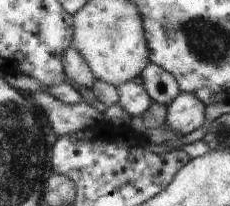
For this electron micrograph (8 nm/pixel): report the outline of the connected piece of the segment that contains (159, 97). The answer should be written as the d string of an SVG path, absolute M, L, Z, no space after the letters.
M150 61L142 72L144 89L152 101L167 106L178 94L179 87L173 75Z

